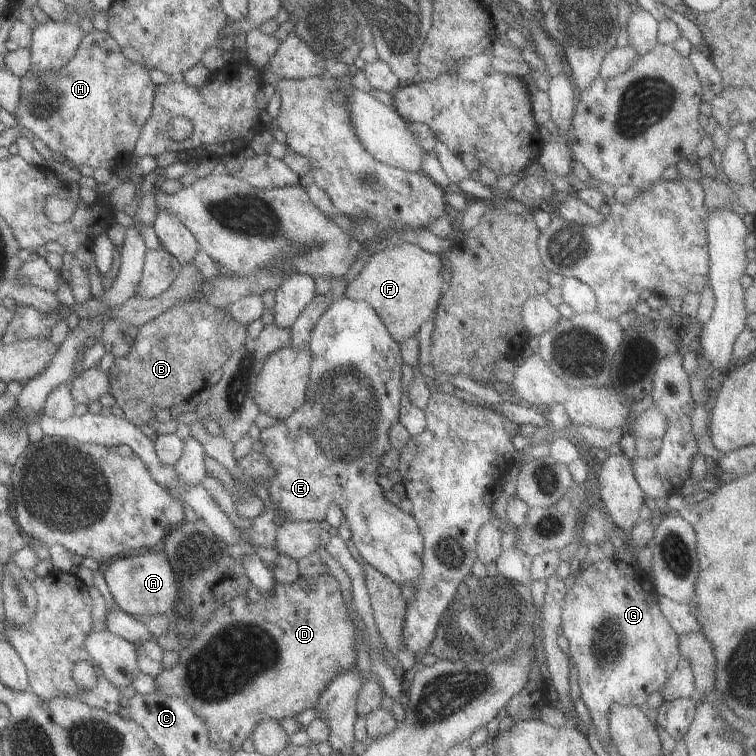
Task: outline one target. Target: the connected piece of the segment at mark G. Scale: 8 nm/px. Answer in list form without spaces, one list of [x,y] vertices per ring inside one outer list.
[[[616,557],[612,559],[602,559],[598,562],[594,562],[591,566],[588,566],[586,570],[580,570],[575,577],[576,580],[574,584],[567,588],[565,603],[562,607],[559,630],[560,634],[564,634],[568,639],[568,644],[570,646],[570,652],[568,655],[569,658],[572,658],[572,662],[576,663],[576,668],[578,669],[578,684],[582,694],[581,699],[588,707],[588,712],[592,719],[592,726],[596,728],[596,736],[598,737],[598,740],[600,740],[600,744],[603,744],[603,746],[606,747],[606,744],[609,743],[608,714],[610,714],[610,706],[618,704],[622,706],[638,707],[648,699],[650,694],[654,691],[658,691],[665,684],[668,678],[670,678],[670,675],[674,670],[676,670],[678,662],[680,662],[682,657],[679,652],[679,635],[674,632],[674,629],[662,614],[657,601],[659,595],[655,591],[654,585],[651,583],[649,574],[640,566],[638,568],[634,568],[634,564],[628,564],[628,562],[622,561]]]

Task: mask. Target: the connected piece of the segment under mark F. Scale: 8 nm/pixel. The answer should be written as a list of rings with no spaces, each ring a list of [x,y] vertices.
[[[403,240],[402,244],[388,244],[384,250],[375,251],[364,264],[364,268],[360,270],[360,274],[352,282],[347,283],[345,296],[350,300],[367,302],[376,311],[392,338],[401,344],[404,340],[416,336],[422,323],[435,316],[440,294],[442,294],[441,290],[445,285],[442,274],[442,256]]]

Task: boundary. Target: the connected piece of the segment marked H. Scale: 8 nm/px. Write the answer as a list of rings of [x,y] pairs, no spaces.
[[[97,29],[84,35],[74,58],[58,73],[45,72],[34,76],[28,71],[20,79],[20,102],[13,116],[21,132],[40,138],[54,153],[59,152],[76,166],[86,164],[93,169],[108,169],[113,173],[130,167],[134,160],[134,145],[146,120],[150,118],[157,85],[150,79],[149,70],[124,56],[123,49],[110,33]]]

